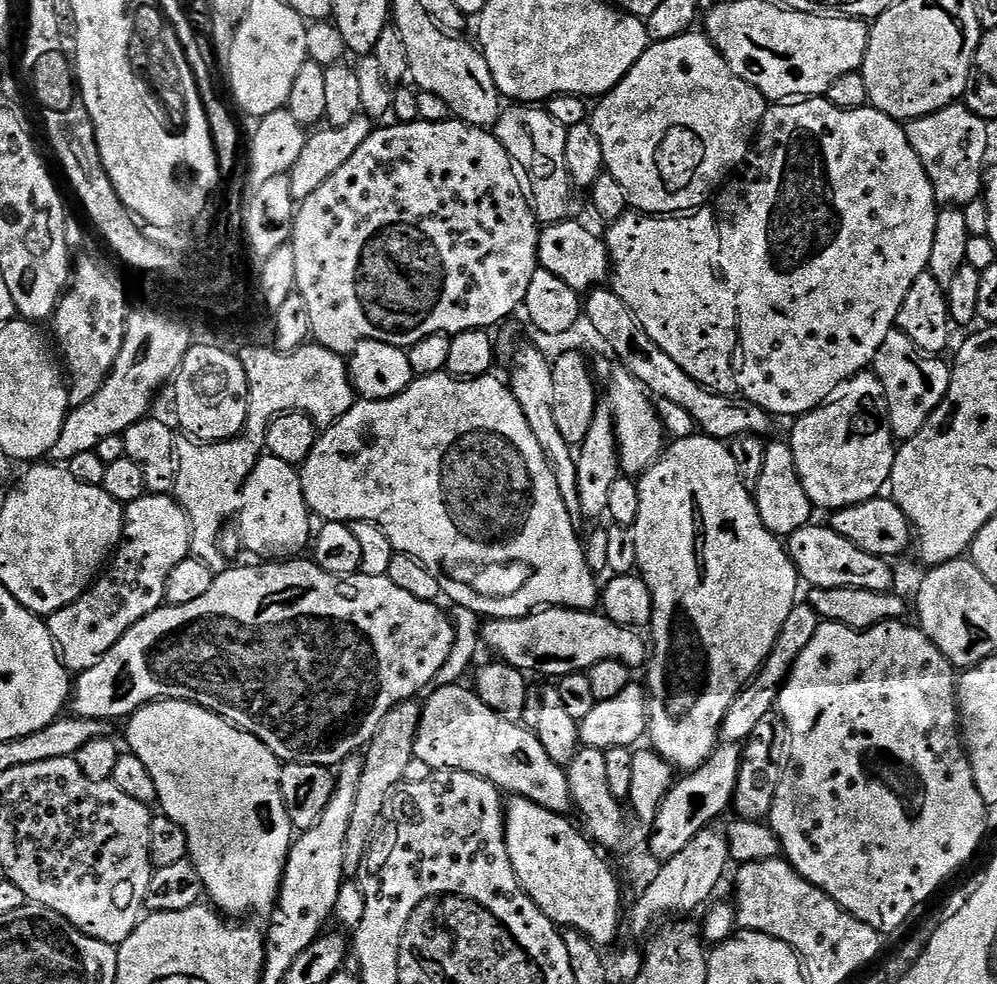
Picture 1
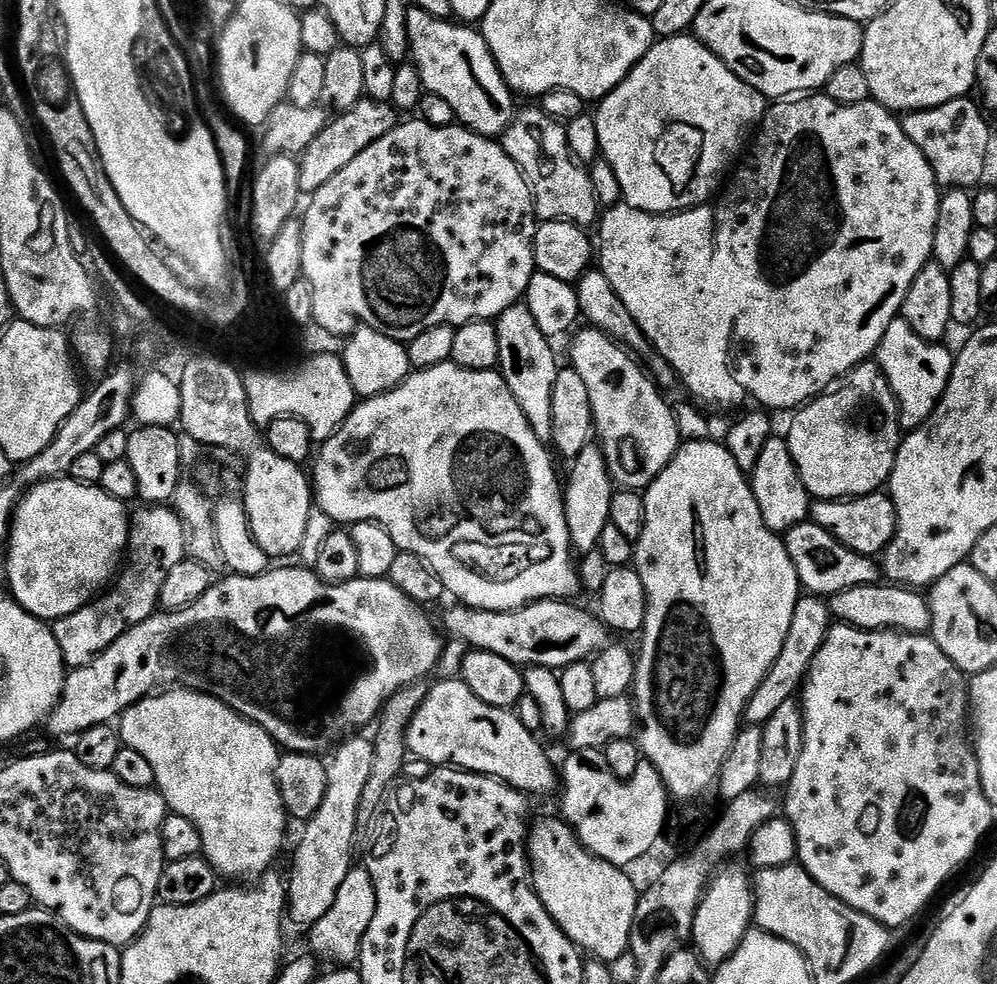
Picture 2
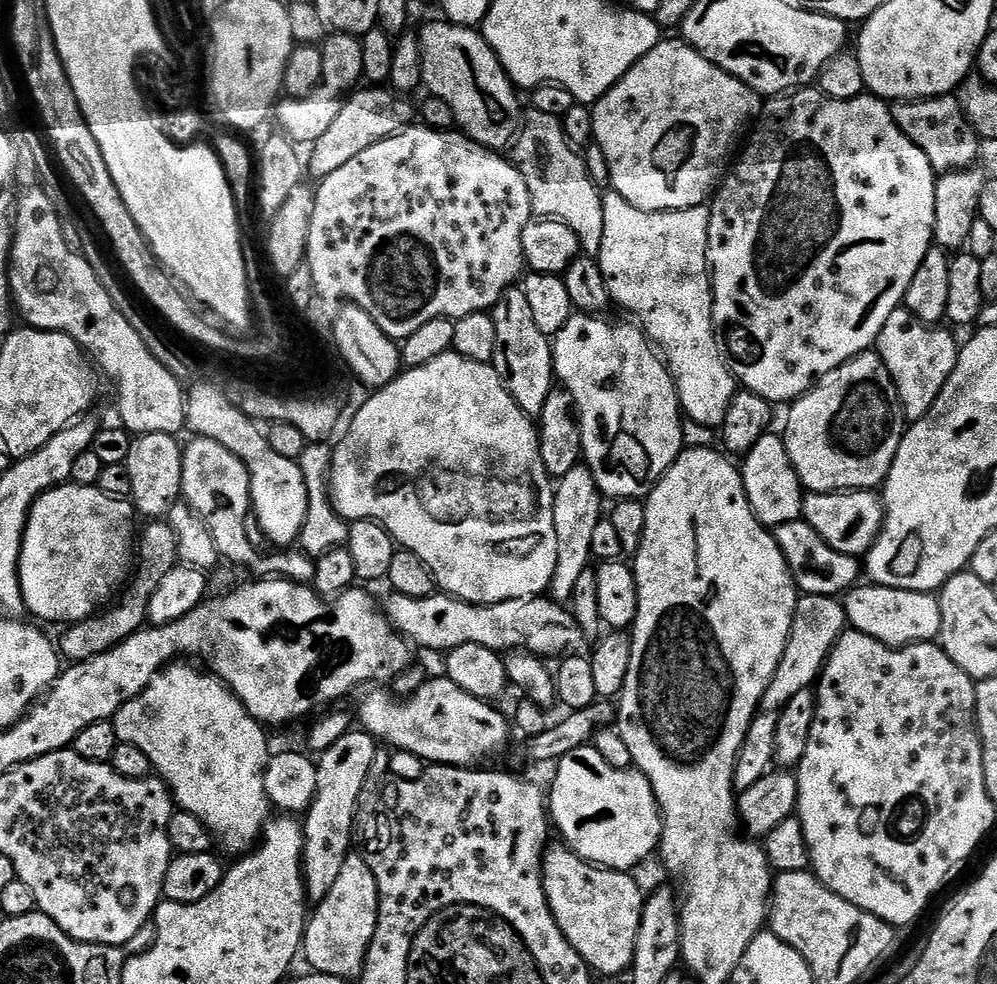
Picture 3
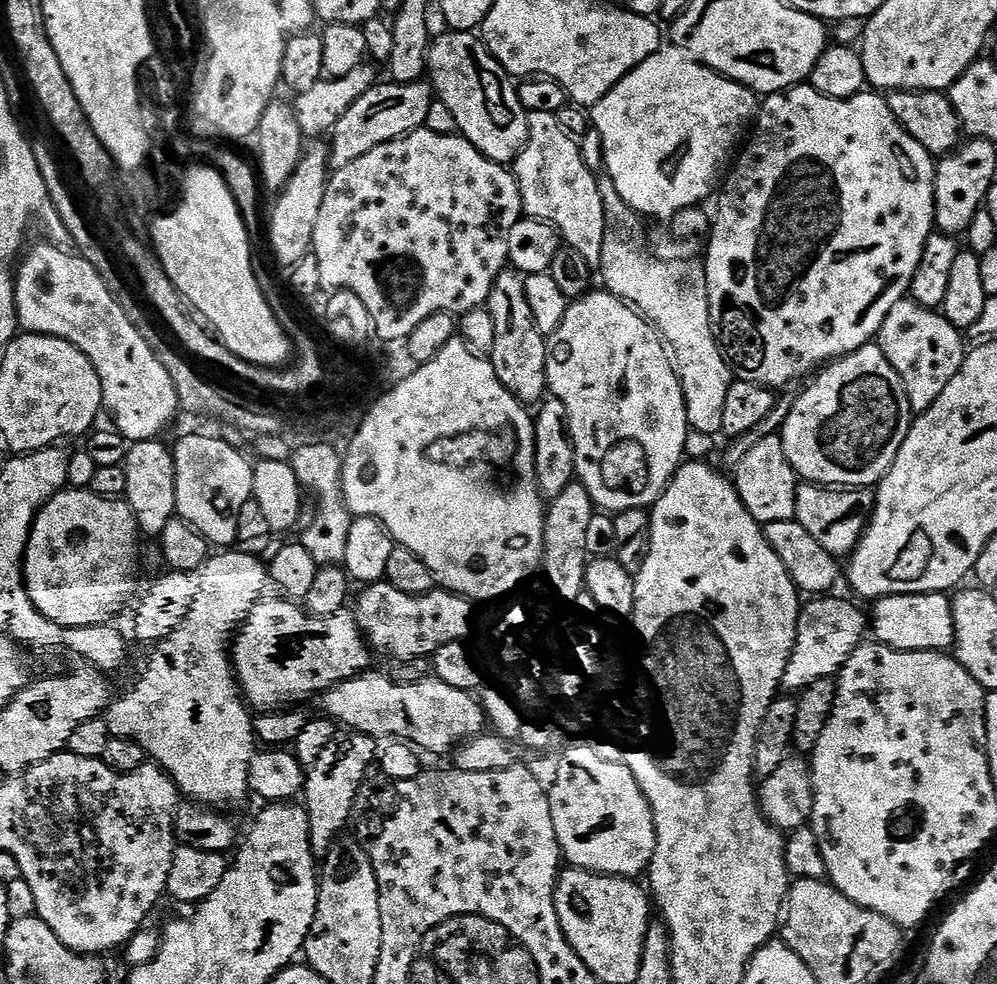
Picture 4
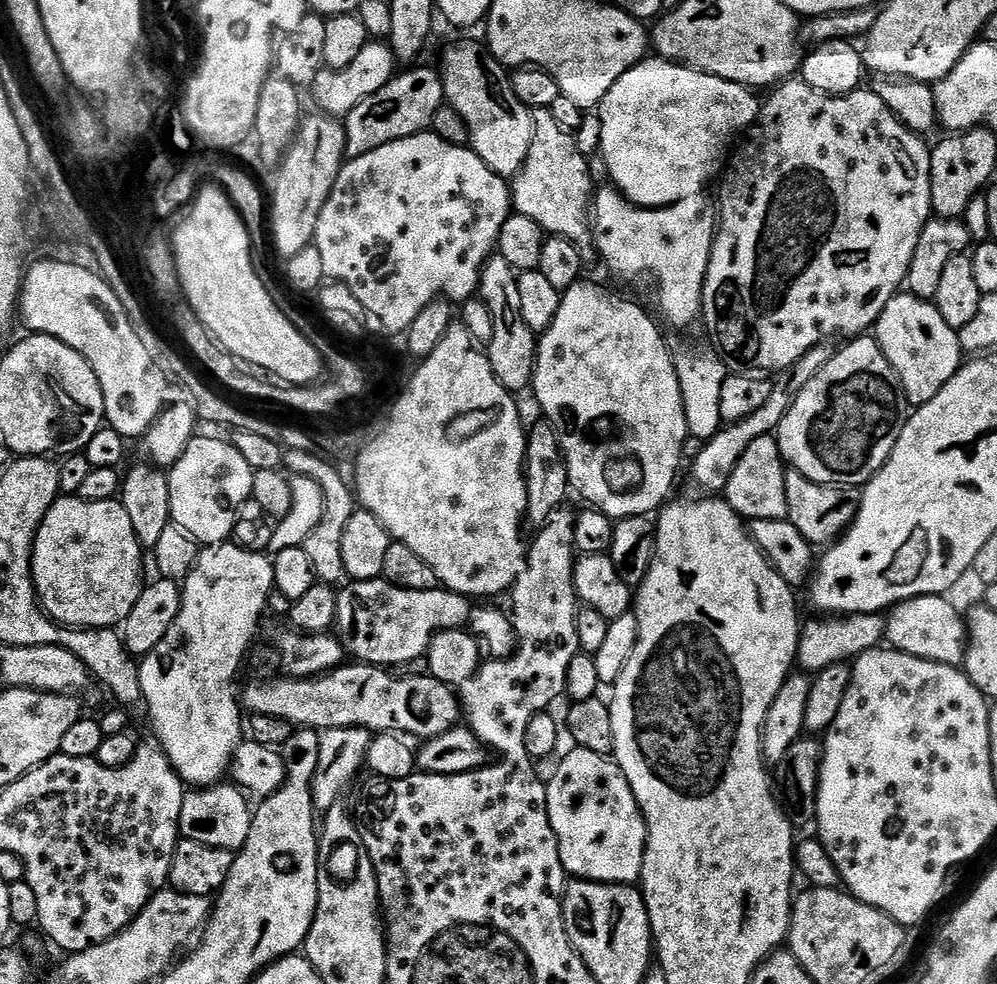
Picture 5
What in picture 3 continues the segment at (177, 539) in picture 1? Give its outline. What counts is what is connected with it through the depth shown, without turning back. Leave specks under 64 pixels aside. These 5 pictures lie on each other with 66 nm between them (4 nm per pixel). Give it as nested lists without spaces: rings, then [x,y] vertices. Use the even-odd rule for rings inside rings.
[[[166,522],[145,524],[148,525],[145,528],[143,525],[138,536],[138,559],[134,564],[134,575],[127,581],[126,587],[119,593],[118,599],[109,603],[89,620],[82,620],[79,624],[71,625],[65,631],[68,633],[58,640],[58,648],[65,661],[83,662],[103,652],[109,652],[115,644],[120,644],[126,638],[130,638],[145,625],[150,597],[153,596],[154,590],[158,590],[162,578],[166,578],[166,574],[170,574],[170,570],[177,567],[178,564],[176,535],[172,532],[172,527]]]

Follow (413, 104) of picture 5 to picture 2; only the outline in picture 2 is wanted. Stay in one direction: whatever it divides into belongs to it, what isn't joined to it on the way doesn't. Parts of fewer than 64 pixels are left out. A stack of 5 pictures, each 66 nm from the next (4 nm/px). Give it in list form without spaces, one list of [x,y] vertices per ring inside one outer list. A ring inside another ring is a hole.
[[[369,98],[360,100],[350,110],[339,113],[324,127],[322,134],[318,134],[318,138],[314,138],[314,142],[310,142],[310,146],[306,146],[304,151],[299,153],[298,182],[301,193],[311,194],[318,190],[318,186],[326,186],[326,182],[330,182],[330,178],[334,178],[338,170],[343,170],[349,162],[354,162],[354,158],[358,158],[358,154],[362,154],[366,146],[390,134],[390,130],[395,128],[397,123],[398,113],[391,103]]]

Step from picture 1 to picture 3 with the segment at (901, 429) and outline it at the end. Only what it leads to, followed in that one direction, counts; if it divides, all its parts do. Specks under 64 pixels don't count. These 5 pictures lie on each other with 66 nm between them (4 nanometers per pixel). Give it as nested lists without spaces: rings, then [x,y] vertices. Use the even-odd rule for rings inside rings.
[[[901,306],[890,314],[890,318],[886,318],[886,326],[882,326],[882,334],[878,334],[874,351],[886,370],[890,370],[890,378],[894,378],[905,421],[918,421],[928,413],[938,394],[942,394],[942,386],[946,386],[958,362],[958,340],[956,344],[955,338],[947,330],[944,326],[924,324]]]

